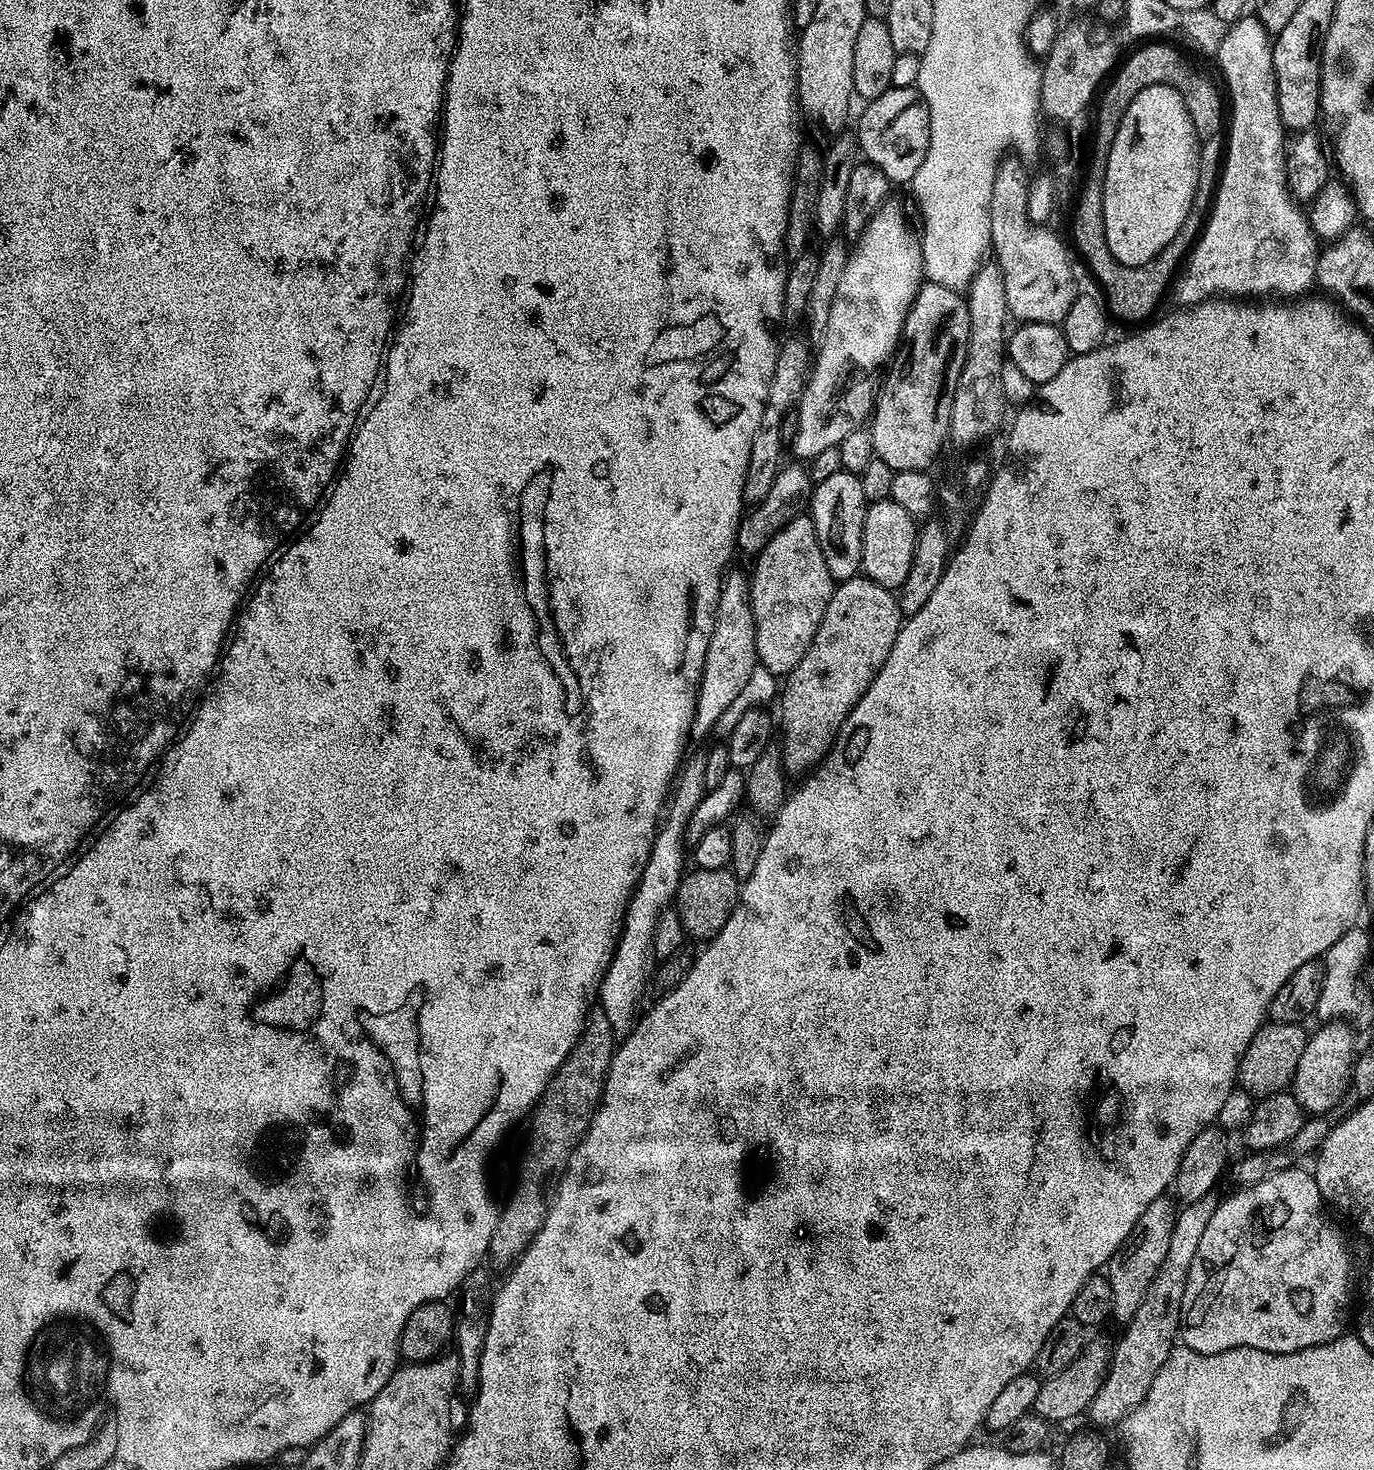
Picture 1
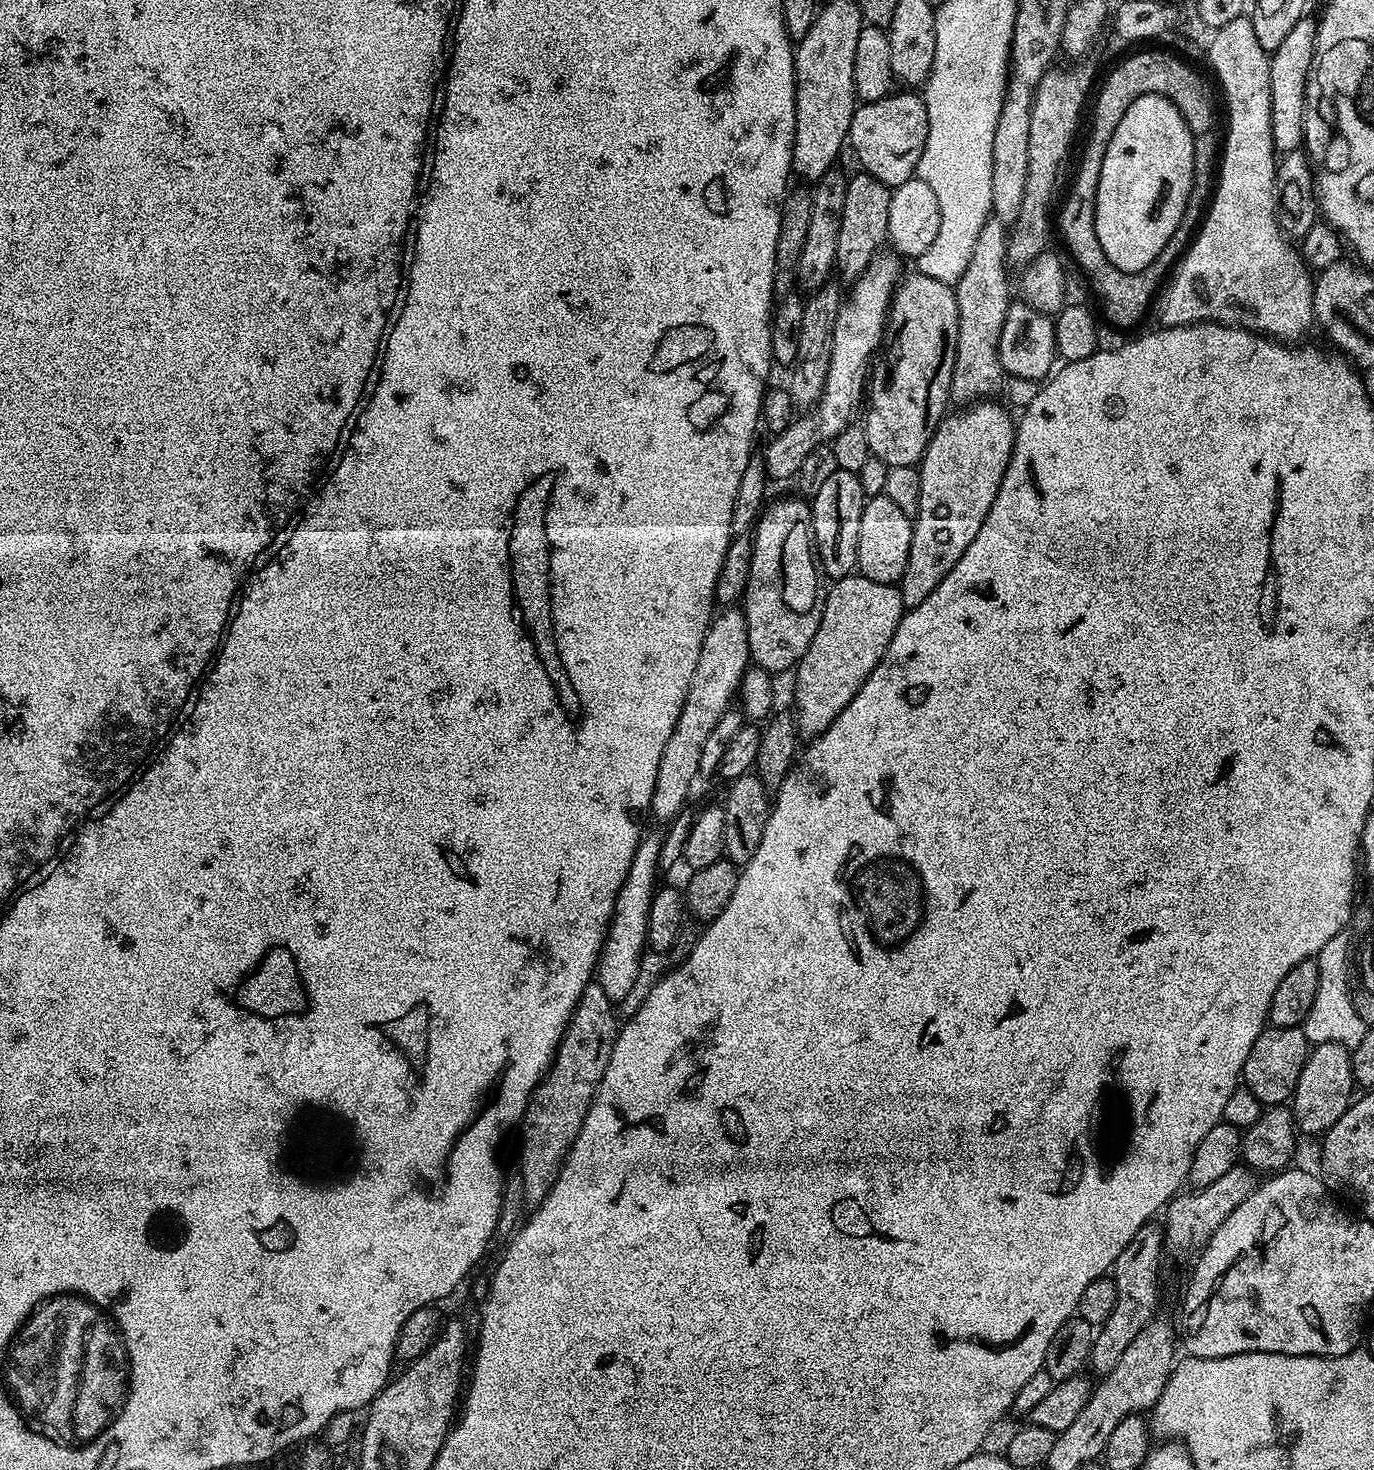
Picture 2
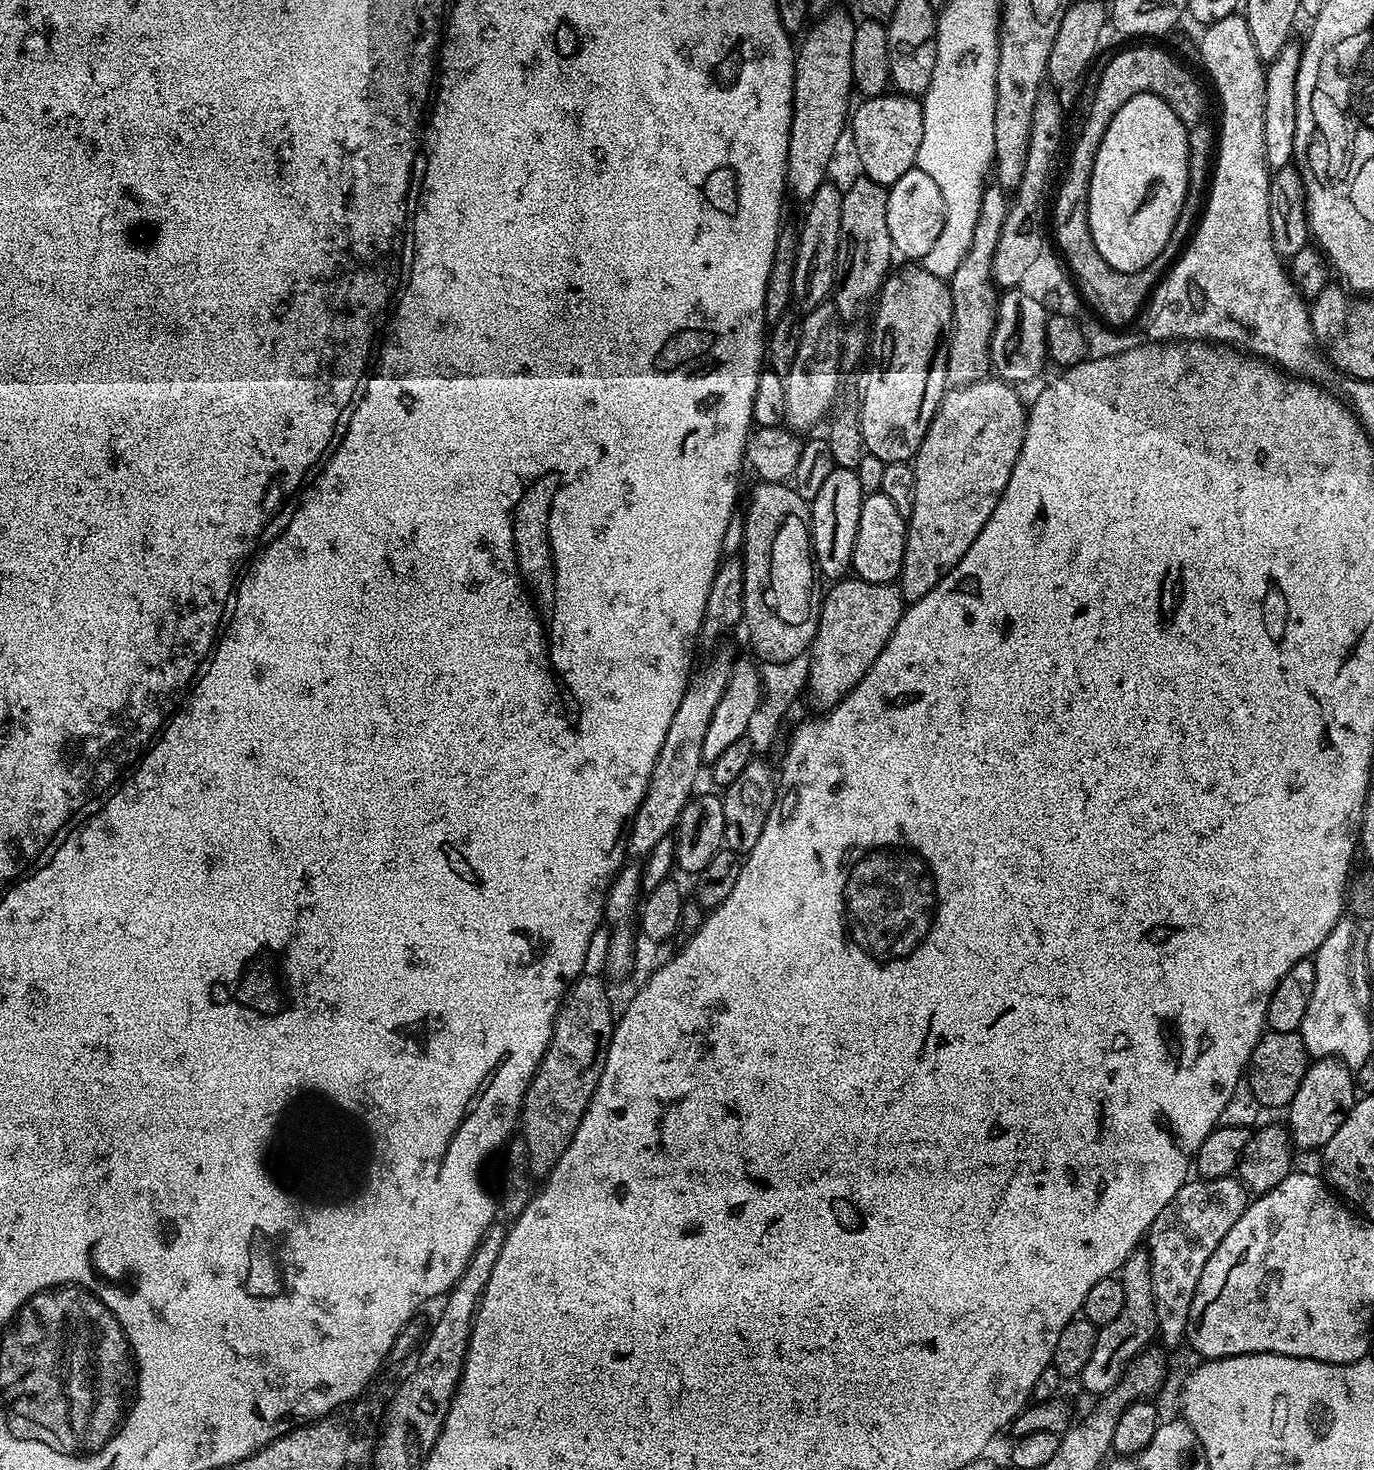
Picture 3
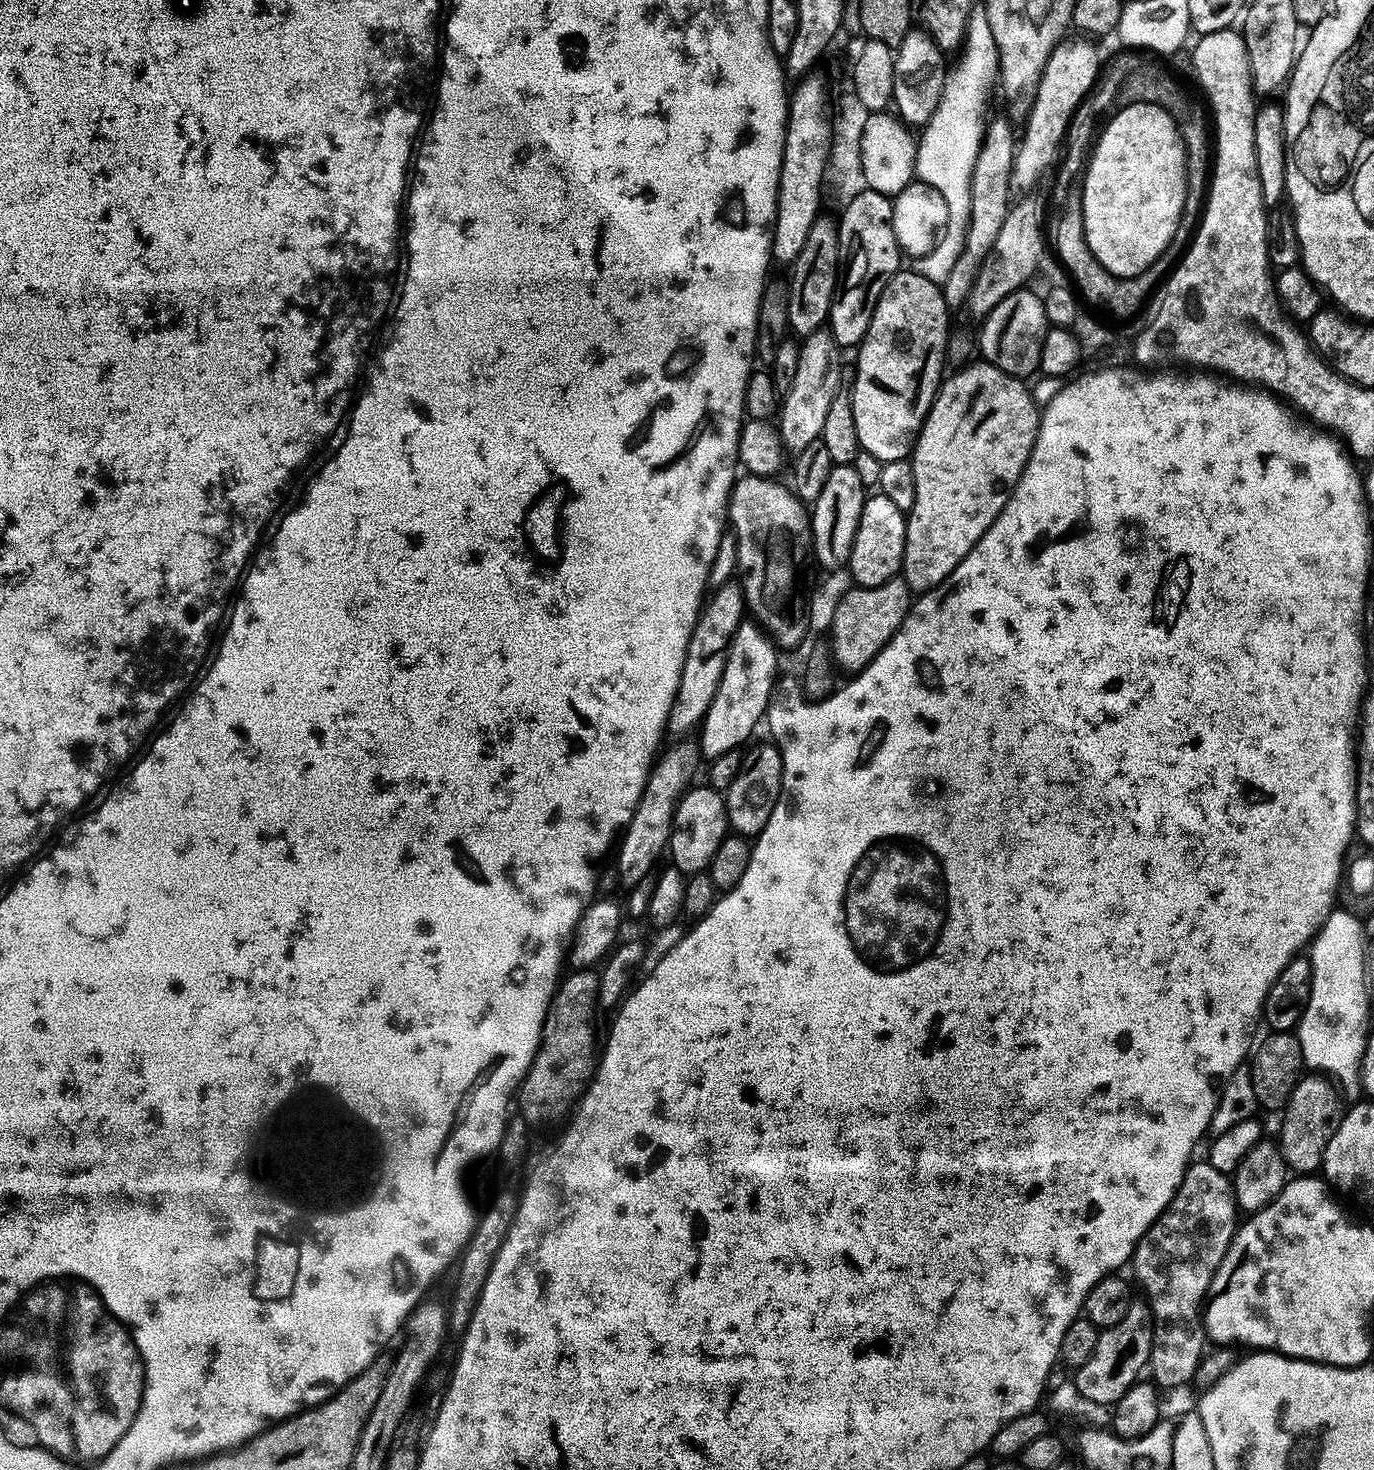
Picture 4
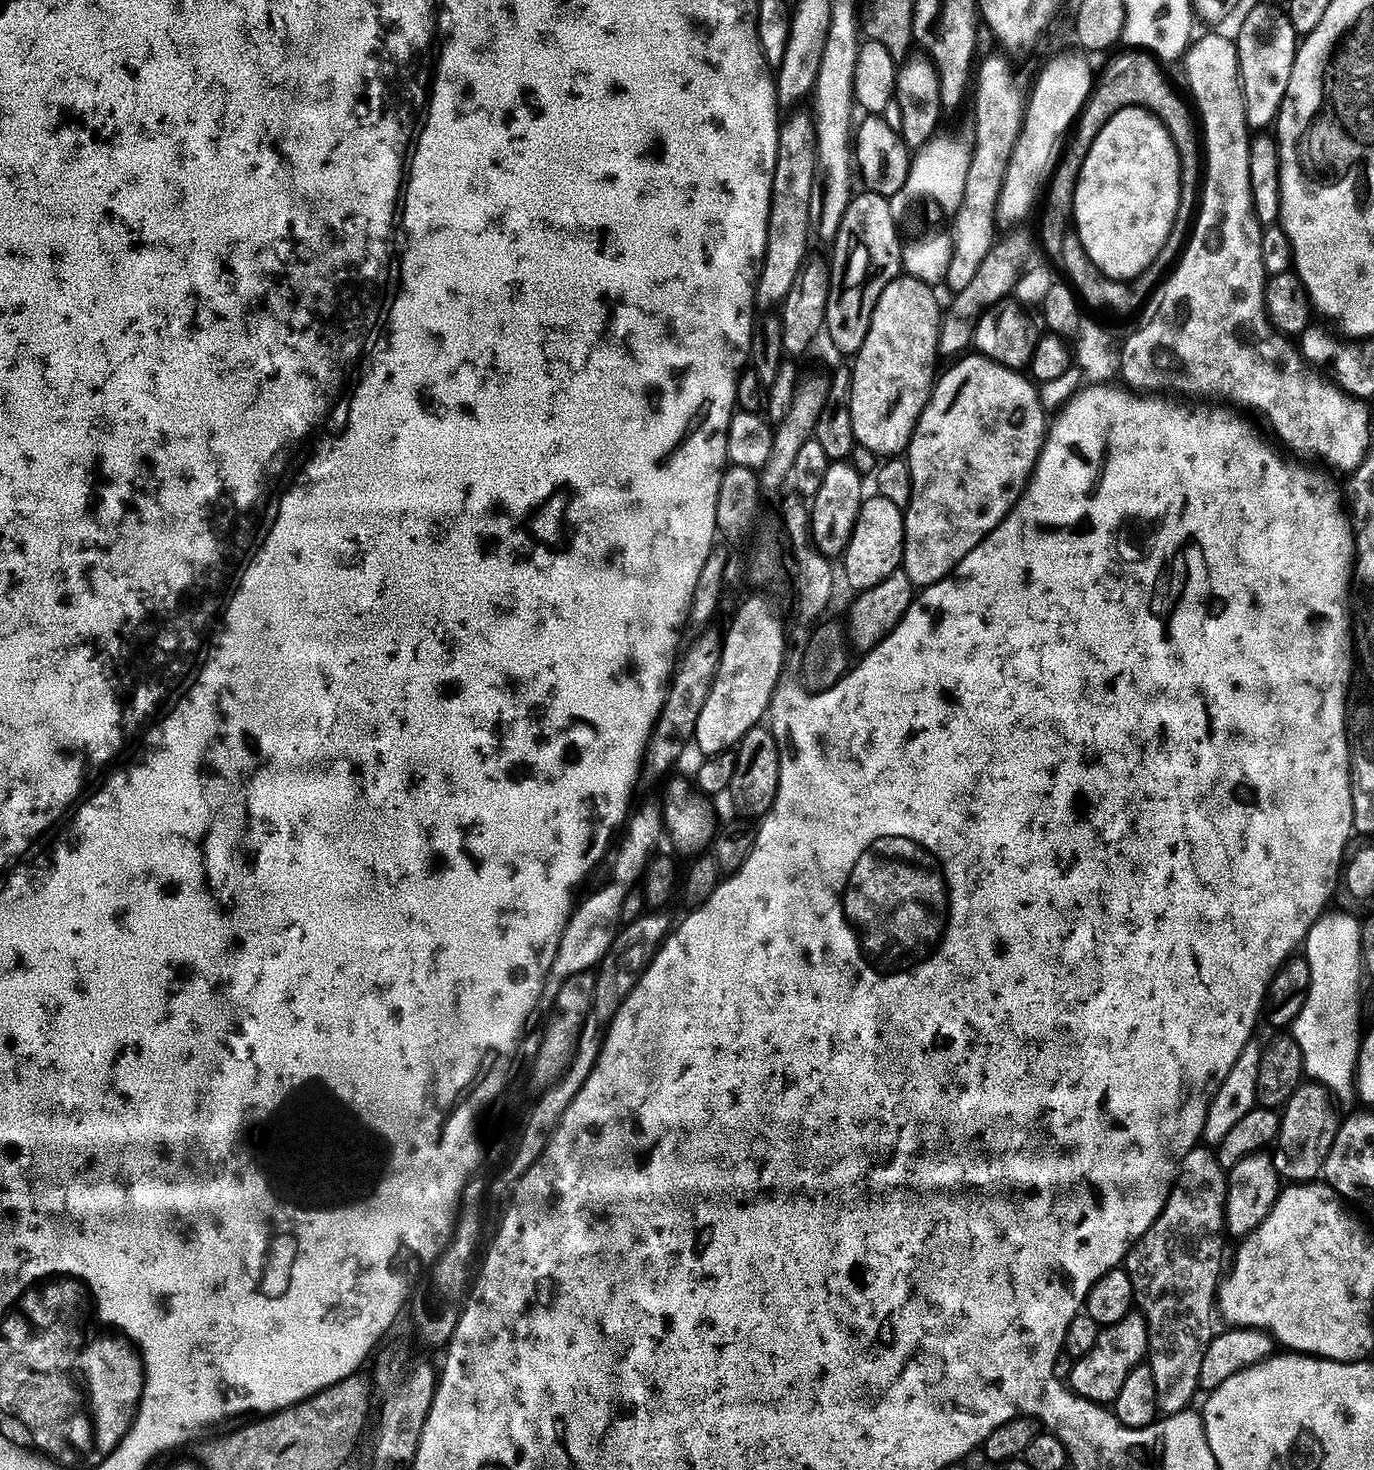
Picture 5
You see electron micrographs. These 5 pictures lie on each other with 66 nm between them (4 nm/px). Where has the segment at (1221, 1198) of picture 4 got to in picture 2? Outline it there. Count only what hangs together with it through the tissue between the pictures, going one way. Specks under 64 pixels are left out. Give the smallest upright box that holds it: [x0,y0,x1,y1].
[1162,1166,1257,1257]

